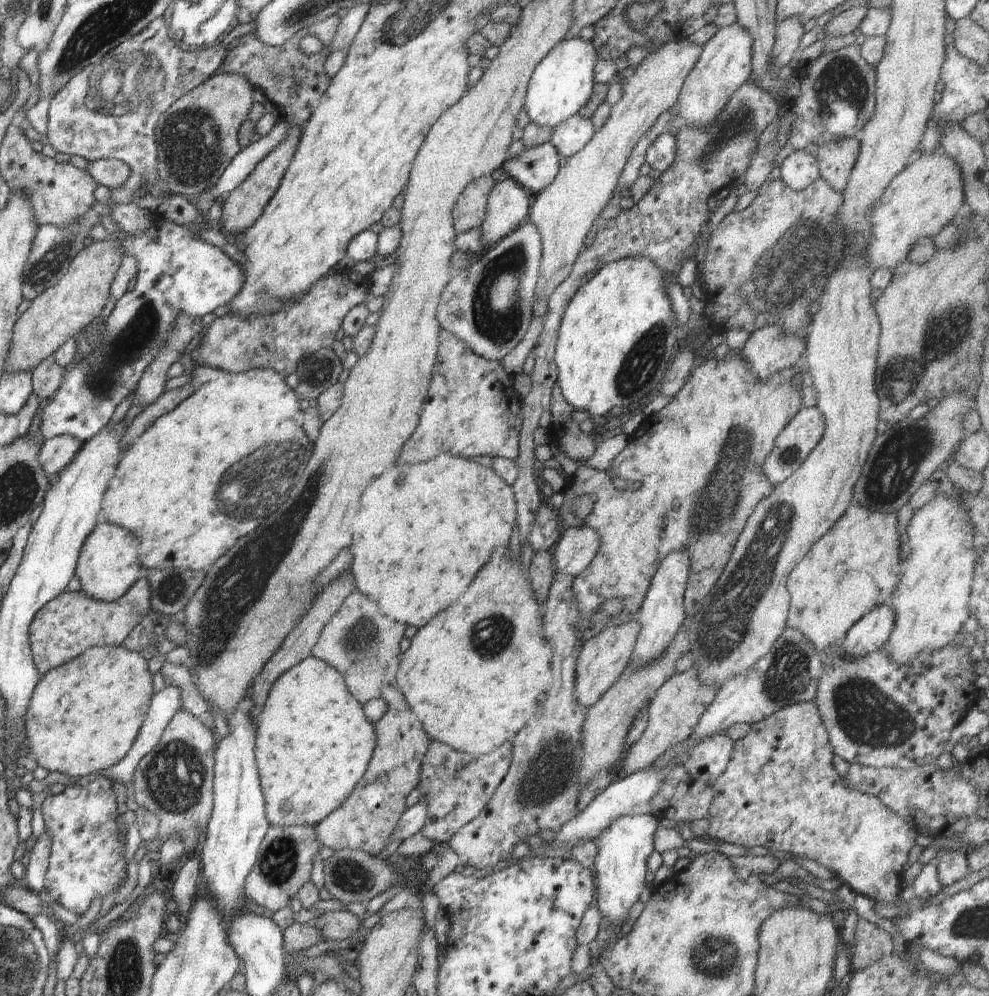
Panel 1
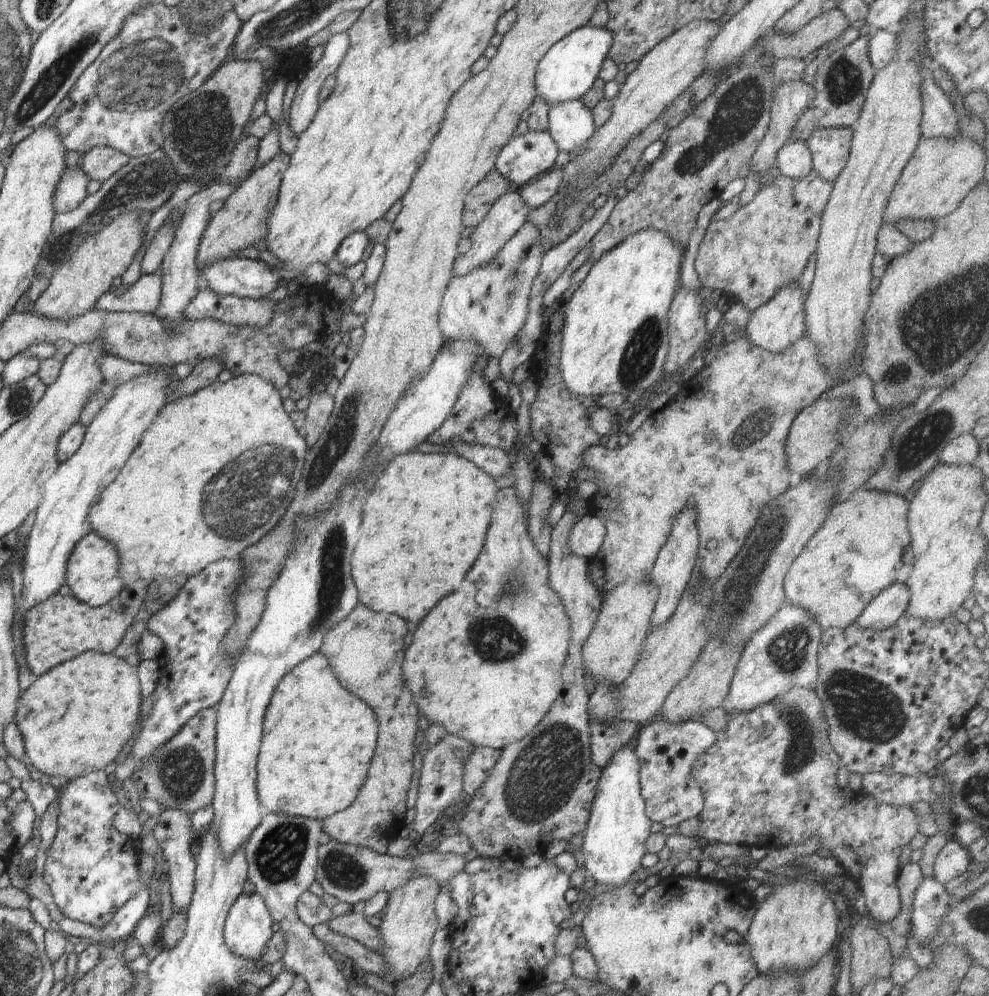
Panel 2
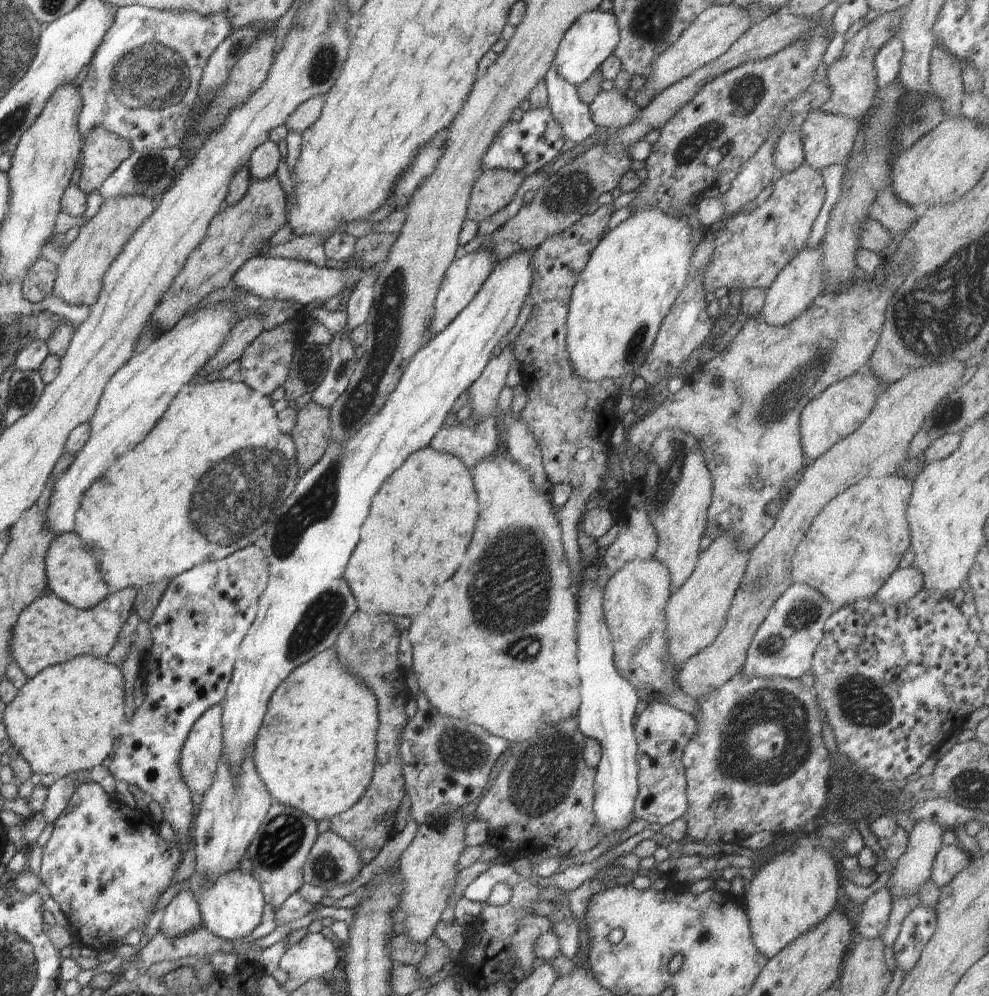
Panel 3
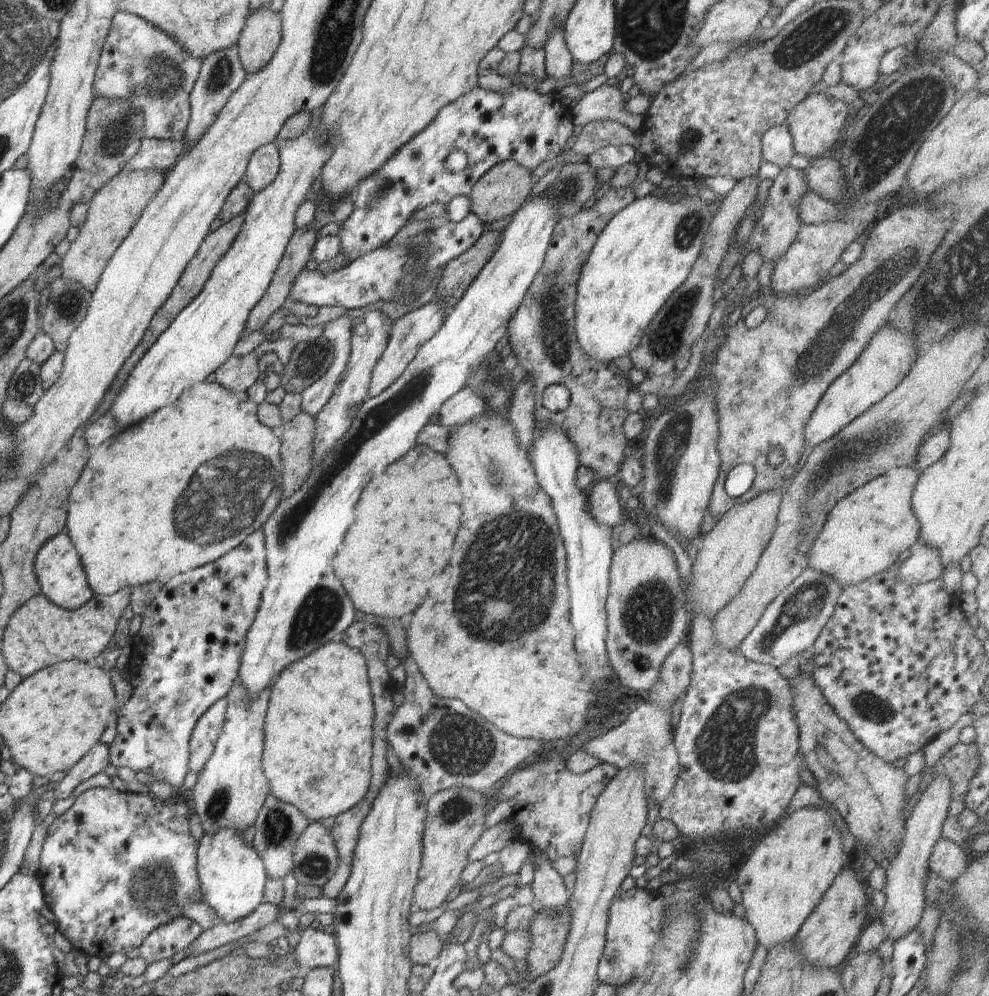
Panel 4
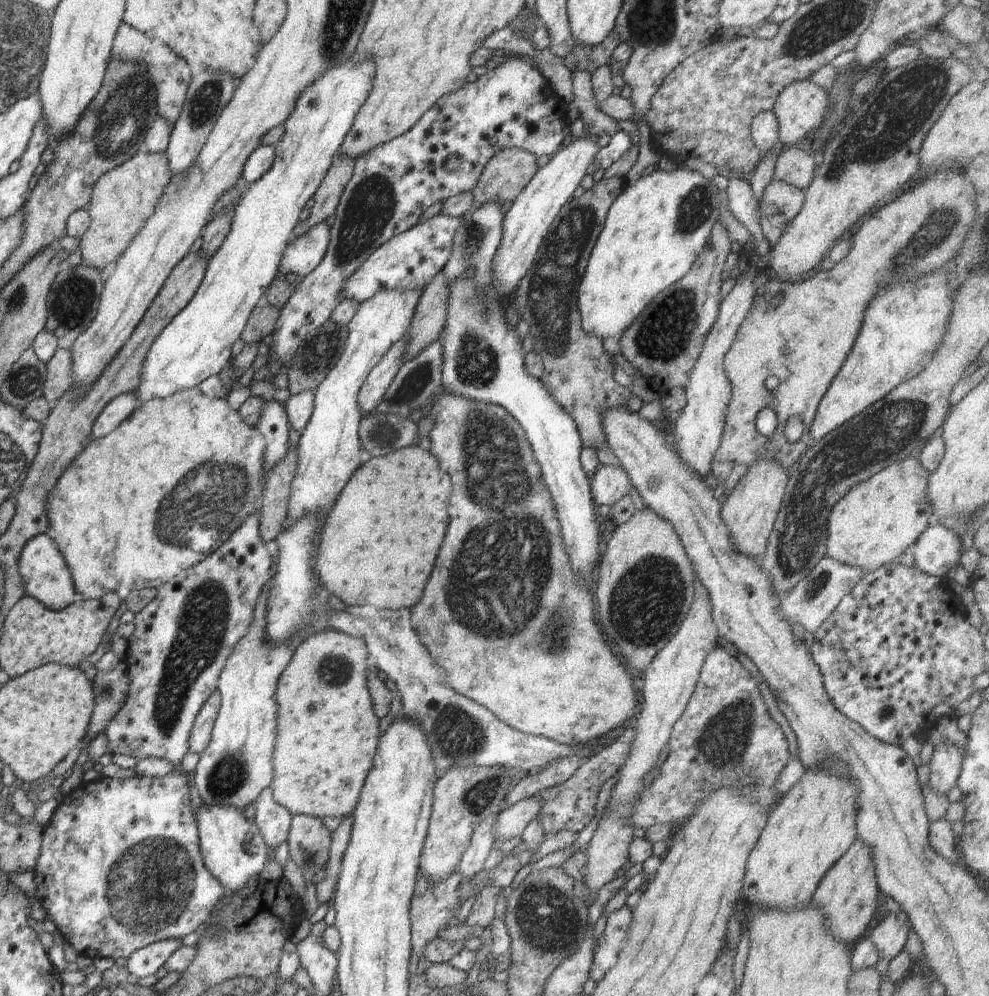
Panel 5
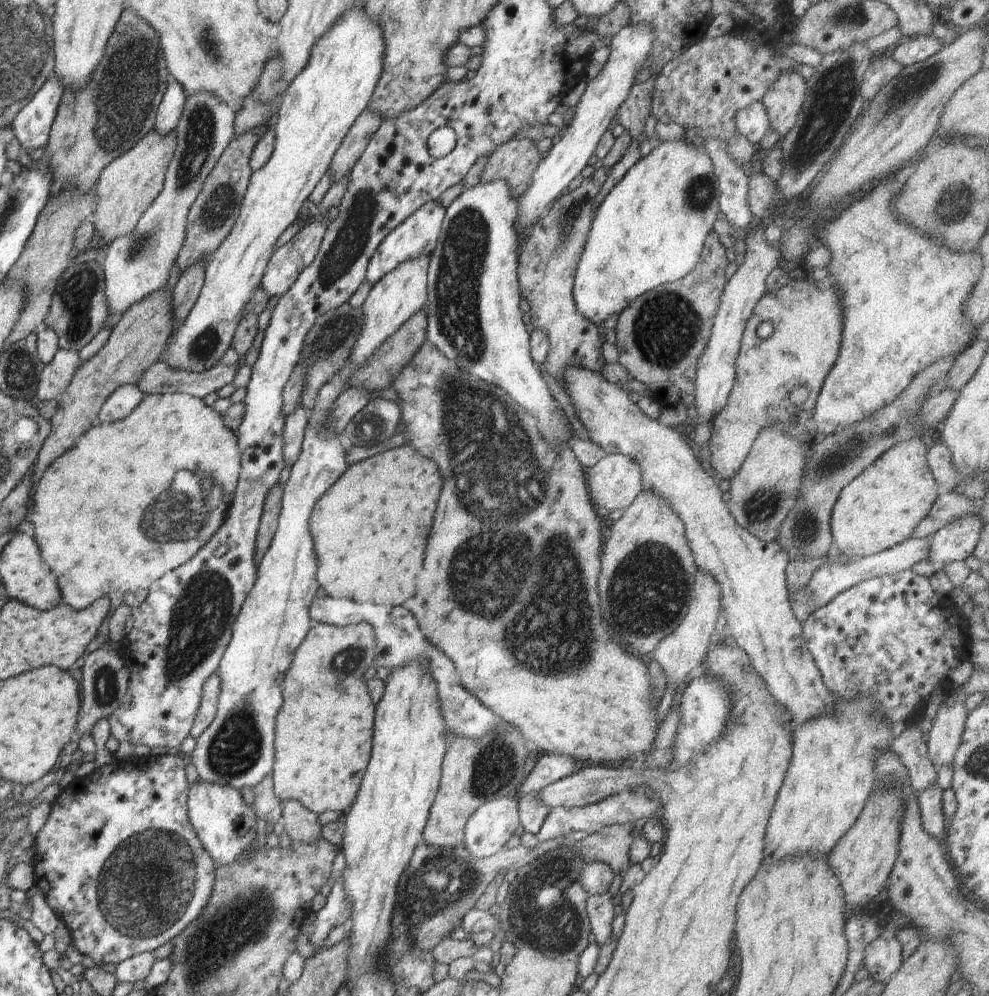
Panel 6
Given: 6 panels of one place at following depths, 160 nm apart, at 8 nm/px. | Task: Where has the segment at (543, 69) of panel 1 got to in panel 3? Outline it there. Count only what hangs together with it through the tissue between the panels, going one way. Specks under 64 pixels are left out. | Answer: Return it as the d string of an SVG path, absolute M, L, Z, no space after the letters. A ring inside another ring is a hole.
M599 8L590 10L582 14L570 28L560 42L552 65L556 68L558 76L564 78L566 82L574 84L574 87L580 86L582 82L590 79L590 76L600 69L600 66L611 56L619 44L618 22L614 14L602 12Z

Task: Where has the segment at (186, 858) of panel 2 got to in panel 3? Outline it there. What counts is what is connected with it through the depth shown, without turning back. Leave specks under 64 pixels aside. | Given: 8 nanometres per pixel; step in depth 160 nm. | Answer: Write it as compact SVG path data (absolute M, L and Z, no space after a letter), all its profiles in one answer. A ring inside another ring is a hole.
M250 545L234 552L234 554L230 554L228 558L204 562L204 564L200 564L172 579L167 585L167 590L162 596L158 607L154 610L151 620L148 622L148 626L152 632L152 648L142 654L142 671L140 673L140 677L146 686L146 698L144 698L142 706L136 708L136 712L134 712L134 716L129 722L130 734L126 734L126 736L121 738L117 743L115 756L108 763L107 769L110 774L112 774L115 782L124 781L128 785L138 786L144 794L146 793L148 796L151 796L150 798L152 798L152 801L155 801L160 805L163 816L162 822L168 823L173 828L177 841L183 843L183 849L186 848L186 844L192 833L196 806L192 802L192 794L190 790L188 790L188 786L184 784L182 774L180 774L180 766L178 766L178 762L180 762L180 750L182 750L182 746L184 746L184 742L186 742L186 738L188 737L192 726L194 726L194 722L196 722L196 720L198 720L198 718L200 718L200 716L202 716L204 712L207 712L212 706L221 705L224 701L224 696L226 695L227 687L230 683L232 672L234 671L234 662L240 656L241 642L244 639L244 636L248 634L250 626L252 626L254 620L256 620L259 610L259 599L268 585L268 580L269 566L266 561L266 554L264 554L263 550L259 547ZM190 890L178 892L164 912L164 920L160 924L162 930L168 938L176 938L182 934L188 934L202 925L202 916L198 907L198 902L194 900Z

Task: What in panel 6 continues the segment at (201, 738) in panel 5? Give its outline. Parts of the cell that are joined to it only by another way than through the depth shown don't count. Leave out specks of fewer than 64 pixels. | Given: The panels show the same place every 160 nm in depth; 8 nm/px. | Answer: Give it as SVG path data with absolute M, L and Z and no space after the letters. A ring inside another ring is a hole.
M211 674L202 685L202 694L199 702L199 709L196 718L193 720L191 736L195 739L200 736L210 723L214 720L217 712L218 695L220 692L220 677Z

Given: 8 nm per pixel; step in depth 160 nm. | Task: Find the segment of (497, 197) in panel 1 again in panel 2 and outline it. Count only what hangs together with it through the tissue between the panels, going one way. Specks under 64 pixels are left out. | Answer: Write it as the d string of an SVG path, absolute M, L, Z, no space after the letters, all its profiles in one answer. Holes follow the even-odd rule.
M511 187L509 190L506 190L506 192L492 204L492 208L488 210L486 218L480 222L479 226L474 228L474 232L472 232L470 236L472 238L472 247L466 254L459 254L457 256L452 268L452 277L466 276L466 274L470 274L472 270L476 270L476 268L480 268L480 266L490 264L490 262L496 258L496 254L504 248L506 242L509 242L510 238L512 238L514 234L517 234L518 230L528 221L531 210L530 206L523 200L520 189Z

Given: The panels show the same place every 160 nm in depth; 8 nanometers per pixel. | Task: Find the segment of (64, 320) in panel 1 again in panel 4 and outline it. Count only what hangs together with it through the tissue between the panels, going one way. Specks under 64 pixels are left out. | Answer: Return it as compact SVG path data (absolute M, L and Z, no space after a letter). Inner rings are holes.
M158 169L120 171L111 181L99 188L88 204L87 220L80 234L66 252L60 264L62 278L78 282L90 294L96 290L104 267L117 251L118 245L128 236L146 205L163 185L164 174Z

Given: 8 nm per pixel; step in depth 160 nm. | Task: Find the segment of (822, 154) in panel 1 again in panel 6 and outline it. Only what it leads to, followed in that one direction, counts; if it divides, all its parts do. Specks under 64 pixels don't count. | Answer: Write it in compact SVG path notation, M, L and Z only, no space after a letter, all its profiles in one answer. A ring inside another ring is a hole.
M782 71L766 89L761 103L766 107L771 127L784 136L796 122L807 93L806 79L796 71Z

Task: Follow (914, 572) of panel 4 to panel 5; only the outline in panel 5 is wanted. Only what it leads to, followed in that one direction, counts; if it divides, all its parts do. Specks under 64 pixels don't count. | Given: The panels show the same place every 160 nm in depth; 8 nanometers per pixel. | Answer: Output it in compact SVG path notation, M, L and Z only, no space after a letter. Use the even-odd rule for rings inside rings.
M935 521L918 537L911 549L915 566L923 573L941 579L957 566L963 552L961 537Z

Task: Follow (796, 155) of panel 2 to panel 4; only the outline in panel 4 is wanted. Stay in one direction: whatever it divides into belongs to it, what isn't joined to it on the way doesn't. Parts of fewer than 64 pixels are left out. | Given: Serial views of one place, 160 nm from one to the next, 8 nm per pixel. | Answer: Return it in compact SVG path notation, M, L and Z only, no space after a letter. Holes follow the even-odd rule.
M787 125L774 126L762 136L762 156L764 163L771 164L775 170L790 167L795 154L793 140Z

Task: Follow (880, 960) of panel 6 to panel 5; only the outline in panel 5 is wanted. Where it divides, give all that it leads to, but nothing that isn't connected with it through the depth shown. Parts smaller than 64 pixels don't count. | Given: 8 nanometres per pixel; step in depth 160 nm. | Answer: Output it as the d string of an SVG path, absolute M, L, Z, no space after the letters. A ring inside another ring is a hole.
M900 911L898 916L888 914L869 936L875 950L878 951L879 960L887 958L891 961L898 956L904 950L910 929L912 928L905 913Z

